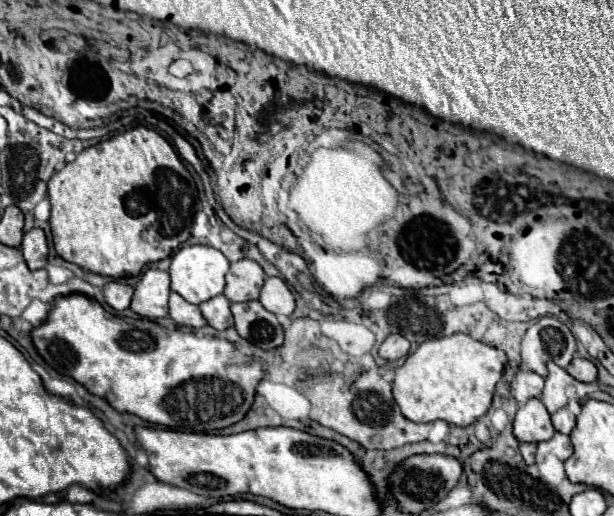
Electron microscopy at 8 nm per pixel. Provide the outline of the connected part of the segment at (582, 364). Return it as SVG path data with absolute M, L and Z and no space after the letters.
M573 358L567 366L567 372L577 378L579 382L595 382L597 380L597 368L591 360L585 358Z

